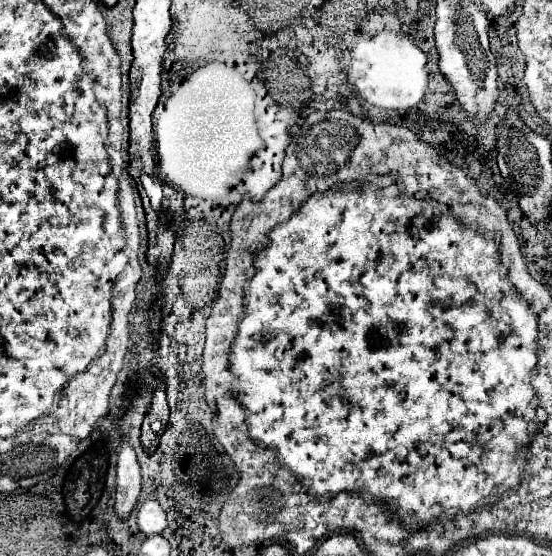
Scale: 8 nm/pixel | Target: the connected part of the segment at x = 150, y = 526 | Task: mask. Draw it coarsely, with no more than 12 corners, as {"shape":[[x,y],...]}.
{"shape":[[153,499],[137,507],[137,527],[145,535],[167,527],[165,513]]}

